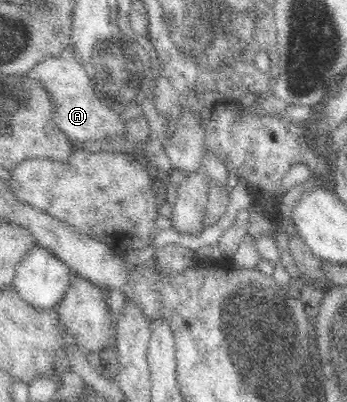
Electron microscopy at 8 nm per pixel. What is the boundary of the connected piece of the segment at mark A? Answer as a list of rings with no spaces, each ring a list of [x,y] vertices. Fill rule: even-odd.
[[[74,48],[61,57],[45,60],[37,64],[26,75],[40,86],[49,96],[53,105],[51,124],[60,130],[75,146],[85,141],[111,140],[123,131],[127,117],[115,114],[99,99],[94,84],[89,81],[83,67],[75,59]]]

